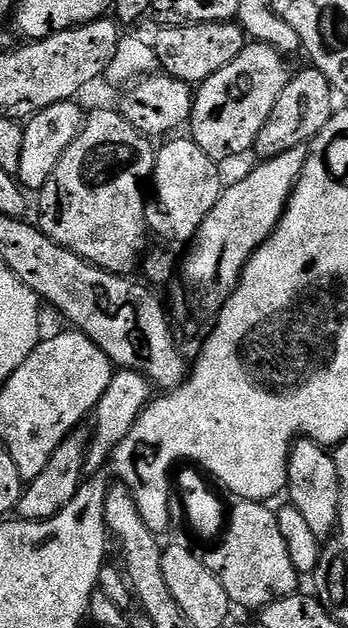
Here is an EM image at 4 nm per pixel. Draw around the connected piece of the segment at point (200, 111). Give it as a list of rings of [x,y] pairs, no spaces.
[[[245,43],[244,49],[222,70],[210,74],[210,78],[200,81],[194,92],[190,138],[211,160],[225,162],[231,156],[253,151],[278,94],[286,90],[290,79],[285,53],[266,44]]]

